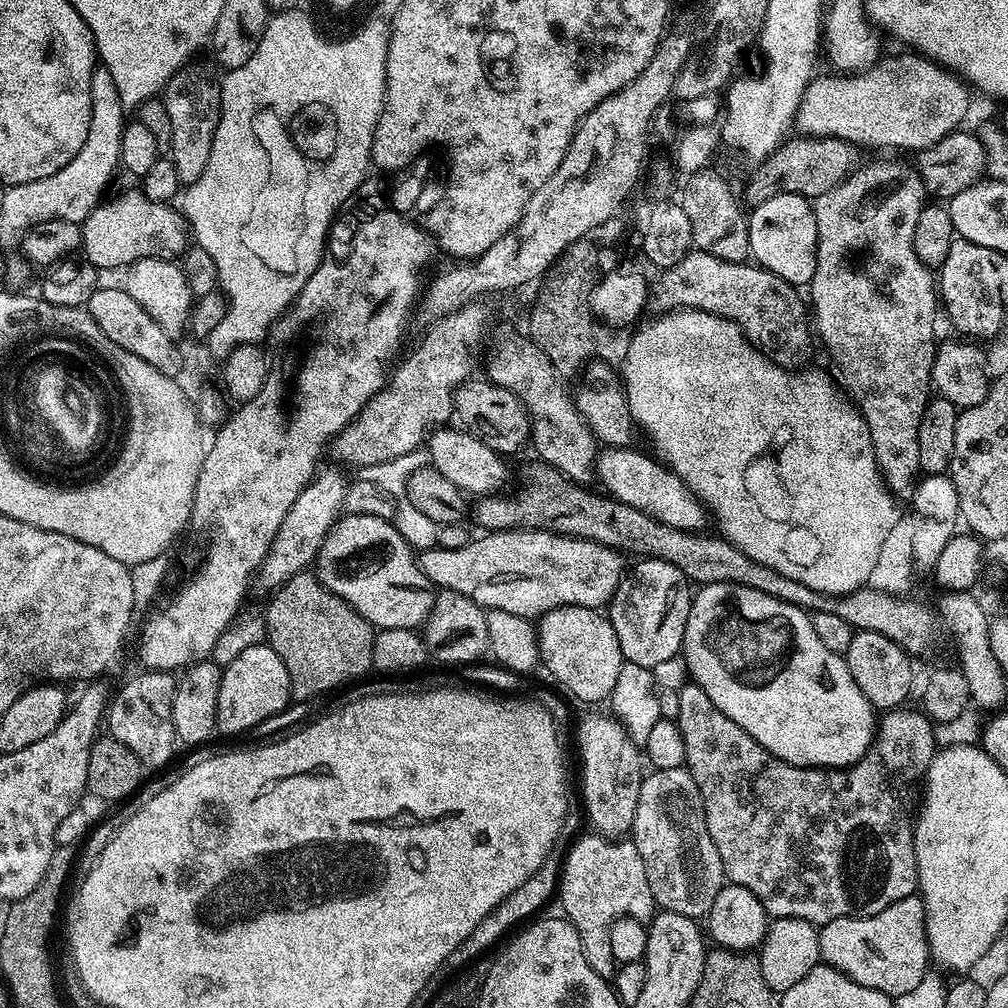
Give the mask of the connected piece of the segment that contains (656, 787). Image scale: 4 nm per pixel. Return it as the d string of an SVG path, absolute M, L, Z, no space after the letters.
M687 767L674 770L657 768L649 773L640 782L638 810L634 814L630 839L636 845L638 854L642 854L642 866L646 866L650 893L665 912L677 912L693 918L707 917L710 906L714 906L714 898L718 898L718 890L725 886L726 877L722 858L718 858L718 850L706 826L704 803L698 786Z

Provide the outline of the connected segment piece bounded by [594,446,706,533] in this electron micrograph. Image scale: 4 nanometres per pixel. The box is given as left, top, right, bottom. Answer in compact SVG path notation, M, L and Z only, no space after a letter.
M608 446L603 451L604 453L601 451L595 457L594 476L596 480L600 479L599 487L613 500L620 500L626 506L634 506L634 510L642 510L642 514L683 532L699 533L703 529L700 528L706 521L703 505L670 468L665 468L647 451L635 452L632 446Z

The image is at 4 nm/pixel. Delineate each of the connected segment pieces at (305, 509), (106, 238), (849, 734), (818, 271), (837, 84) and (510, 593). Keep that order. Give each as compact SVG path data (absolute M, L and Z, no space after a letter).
M324 472L308 484L302 494L290 506L282 526L278 526L278 534L268 551L268 557L258 569L258 580L260 584L269 590L275 590L281 584L285 584L292 576L297 576L305 571L315 561L316 552L324 541L324 535L336 525L336 521L342 515L342 503L344 500L344 489L346 479L340 472Z
M142 190L128 192L113 204L97 204L82 221L82 256L98 270L123 269L142 258L175 261L183 257L189 247L190 229L179 207L150 198Z
M730 582L705 584L691 597L682 647L683 658L689 674L692 675L689 676L691 683L706 690L706 698L710 698L710 702L714 702L714 706L718 706L718 710L722 710L726 718L738 722L738 726L742 726L742 730L746 730L750 738L754 738L766 751L780 760L785 760L787 764L797 764L800 768L849 768L851 764L857 764L863 758L872 744L878 723L872 703L864 697L862 690L858 690L858 682L854 682L850 674L847 659L839 652L826 650L826 645L819 640L817 632L814 631L811 615L803 608L782 602L770 594L762 594L762 590L754 590L750 586Z
M876 160L873 164L868 164L863 168L863 166L857 167L855 170L848 173L848 177L843 180L838 186L834 186L826 194L815 197L814 207L816 209L816 269L814 270L814 278L812 279L810 285L810 291L812 291L812 304L810 300L810 308L814 313L814 324L820 327L820 336L824 339L824 344L828 347L828 352L832 355L832 360L836 363L836 368L840 371L840 376L838 375L838 383L841 388L844 389L849 400L860 409L860 413L864 416L864 421L866 426L870 430L870 438L872 439L872 445L874 446L874 454L876 455L876 461L880 467L880 475L883 476L885 484L888 485L889 489L893 493L901 494L900 492L907 493L909 489L913 487L914 479L912 480L912 475L917 475L920 472L920 463L918 462L918 422L922 418L924 413L924 407L928 405L930 399L930 385L932 384L932 363L935 362L938 338L936 338L936 308L938 312L938 288L934 283L933 273L920 261L918 254L914 254L914 226L918 222L918 214L922 209L926 207L926 189L924 186L924 179L921 178L919 171L911 163L903 164L900 160Z
M904 50L901 56L888 56L885 60L878 61L873 68L866 68L867 67L863 69L863 72L865 71L864 76L856 76L860 74L832 74L836 76L817 75L815 78L809 80L800 101L796 104L796 116L794 119L795 131L812 137L833 136L838 140L845 140L847 144L859 146L861 149L864 147L913 148L913 150L919 150L921 148L934 146L942 138L946 138L951 132L957 131L957 129L963 125L960 123L963 122L964 115L968 112L968 92L970 93L970 88L965 81L961 80L959 76L949 72L947 68L941 68L940 65L934 63L932 60L928 60L925 56L913 54L908 50Z
M492 530L480 535L484 536L469 539L460 549L429 546L419 553L418 559L433 586L462 594L485 610L506 610L506 614L529 618L539 618L561 604L600 610L609 603L626 572L621 553L593 540L577 540L575 536L561 536L547 530Z

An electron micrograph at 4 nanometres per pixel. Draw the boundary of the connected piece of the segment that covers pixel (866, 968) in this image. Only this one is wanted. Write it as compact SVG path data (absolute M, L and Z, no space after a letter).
M913 894L886 906L873 916L847 916L834 918L834 922L820 928L820 958L831 968L837 968L854 982L862 986L870 986L870 990L878 990L893 998L908 994L914 990L924 975L930 972L928 939L924 925L924 901L919 895Z

